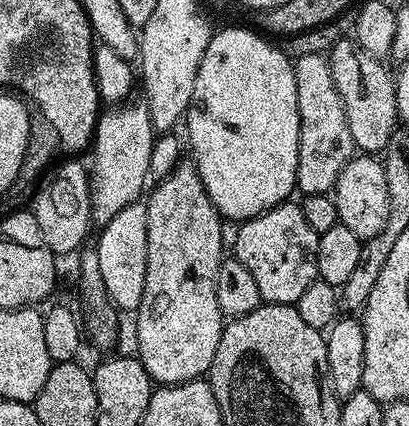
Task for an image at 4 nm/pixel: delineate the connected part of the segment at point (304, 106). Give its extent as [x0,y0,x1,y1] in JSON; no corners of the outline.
[292,54,354,196]

